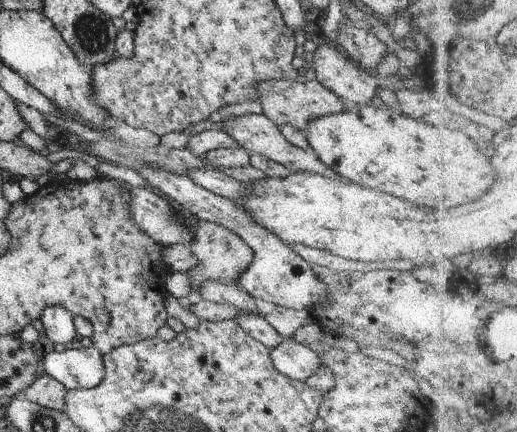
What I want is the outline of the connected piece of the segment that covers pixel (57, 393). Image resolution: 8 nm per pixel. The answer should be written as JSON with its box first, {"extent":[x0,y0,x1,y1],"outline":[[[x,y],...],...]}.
{"extent":[21,374,67,411],"outline":[[[44,374],[37,377],[24,389],[21,394],[26,401],[30,401],[34,405],[51,409],[52,411],[60,411],[64,405],[64,395],[67,389],[60,385],[52,377]]]}

